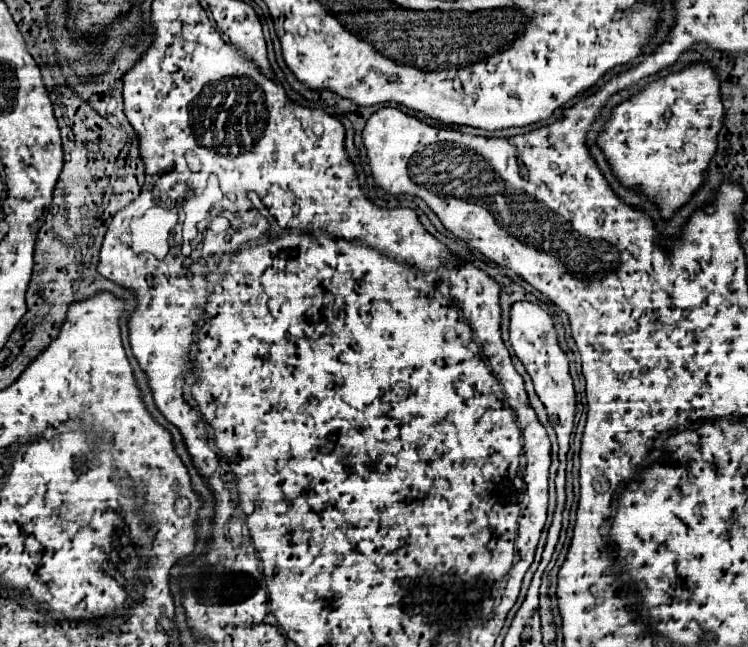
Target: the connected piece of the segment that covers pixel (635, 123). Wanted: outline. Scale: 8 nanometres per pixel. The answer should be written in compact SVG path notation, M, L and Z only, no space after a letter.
M699 62L649 84L637 96L619 104L613 110L611 120L605 124L597 144L605 152L615 176L625 186L641 188L661 208L663 218L669 218L703 184L703 170L707 170L709 160L715 152L715 142L721 126L723 104L719 94L719 80L705 62Z

